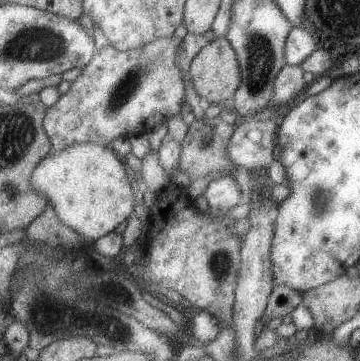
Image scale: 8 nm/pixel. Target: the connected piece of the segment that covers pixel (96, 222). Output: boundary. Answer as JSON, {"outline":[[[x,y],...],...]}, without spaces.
{"outline":[[[74,142],[40,161],[31,173],[31,186],[53,205],[62,223],[95,241],[134,213],[136,200],[124,165],[123,158],[107,146]]]}

